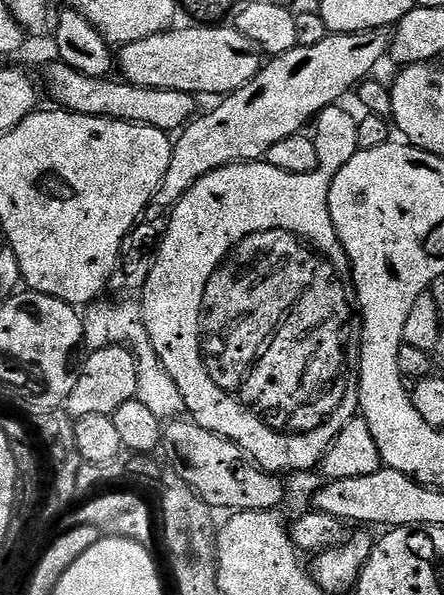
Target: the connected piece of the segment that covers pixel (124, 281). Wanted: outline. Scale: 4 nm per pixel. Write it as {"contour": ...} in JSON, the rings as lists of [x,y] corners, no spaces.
{"contour":[[[390,28],[370,29],[360,33],[331,33],[321,43],[313,43],[313,47],[296,45],[293,51],[282,53],[279,57],[271,57],[260,68],[259,74],[245,87],[241,87],[235,93],[226,94],[223,101],[216,109],[211,109],[207,114],[196,116],[194,120],[183,126],[181,132],[174,138],[169,159],[169,171],[165,171],[165,179],[161,179],[161,187],[153,195],[151,204],[139,219],[138,225],[131,230],[131,236],[127,238],[119,268],[113,271],[110,292],[127,293],[123,295],[142,294],[145,283],[149,279],[149,271],[153,271],[155,256],[159,253],[159,245],[163,242],[163,234],[167,232],[167,222],[171,220],[171,211],[175,204],[205,175],[217,171],[226,165],[234,165],[244,161],[262,161],[266,158],[269,147],[281,143],[281,139],[289,139],[289,135],[304,132],[307,124],[314,122],[319,114],[329,106],[342,102],[347,92],[354,90],[359,82],[368,80],[375,69],[375,64],[382,57],[386,58],[391,52]]]}

